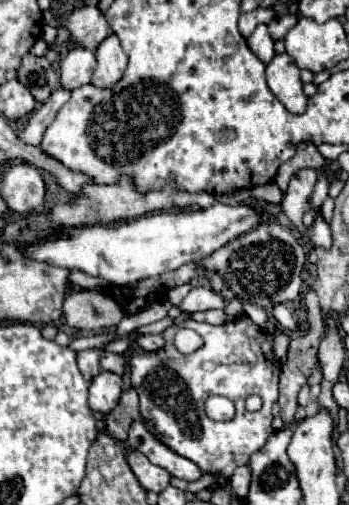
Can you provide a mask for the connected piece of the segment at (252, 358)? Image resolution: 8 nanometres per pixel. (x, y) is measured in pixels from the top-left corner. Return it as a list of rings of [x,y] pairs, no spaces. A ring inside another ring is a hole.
[[[250,318],[228,320],[222,326],[186,320],[170,326],[162,336],[166,340],[164,350],[144,352],[136,348],[130,356],[132,386],[140,396],[140,414],[152,422],[152,428],[166,446],[192,460],[202,474],[218,474],[230,480],[234,470],[248,462],[274,432],[272,408],[278,400],[280,362],[272,352],[272,336],[256,328]],[[182,326],[196,330],[204,340],[204,346],[188,356],[180,354],[174,346],[174,336]],[[212,394],[226,396],[236,404],[236,418],[232,422],[216,422],[206,416],[204,402]],[[250,394],[262,396],[262,410],[248,412],[244,408]]]

